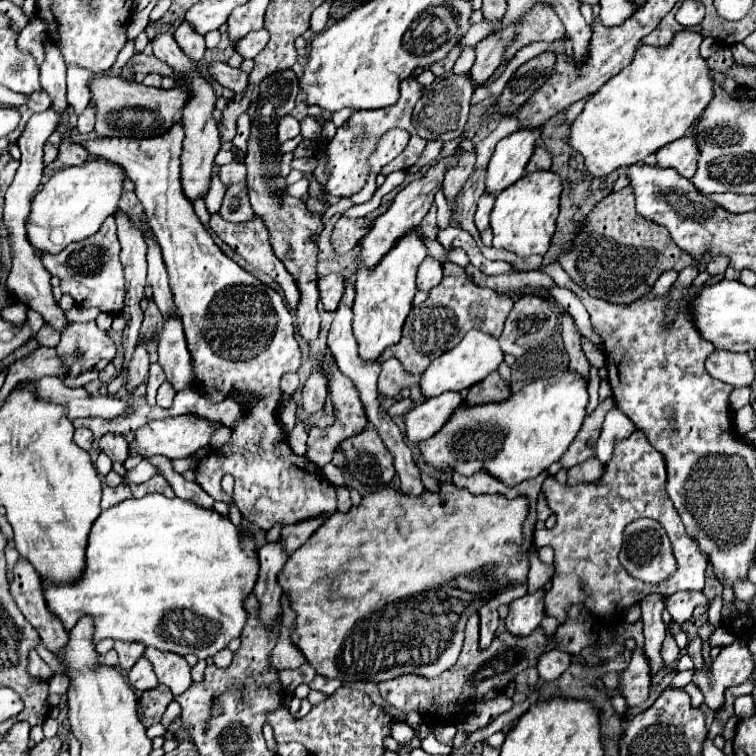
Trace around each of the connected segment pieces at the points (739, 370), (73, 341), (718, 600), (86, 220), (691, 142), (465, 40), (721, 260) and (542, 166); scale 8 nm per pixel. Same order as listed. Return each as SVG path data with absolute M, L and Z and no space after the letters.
M715 350L713 356L709 356L709 360L705 362L705 366L709 368L713 378L717 378L733 388L751 386L751 382L755 378L753 364L747 354Z
M73 322L61 334L57 354L69 366L69 376L91 370L101 358L115 358L117 348L111 336L97 328L95 322Z
M715 596L711 602L709 602L709 622L717 628L717 626L721 626L721 608L723 608L723 598L721 596Z
M87 160L81 166L71 166L67 170L55 172L45 182L45 186L35 194L31 202L31 214L27 218L25 228L27 228L27 238L33 244L33 248L37 248L41 254L59 254L71 242L79 242L95 234L105 222L105 218L111 216L117 208L121 188L123 188L123 178L125 178L123 168L117 168L117 164L109 164L105 160Z
M683 136L665 148L661 148L657 154L657 164L661 168L673 168L683 178L691 178L697 170L697 146L695 136Z
M479 22L479 24L475 24L473 28L469 28L469 32L465 32L465 34L461 36L459 44L461 44L461 46L477 46L477 44L483 40L483 36L487 36L487 34L491 34L491 32L493 32L493 24Z
M717 257L712 259L708 265L706 271L710 275L724 274L729 267L729 260L726 257Z
M543 146L535 148L535 152L533 152L533 156L531 156L525 172L529 174L529 172L535 172L535 170L549 170L549 168L551 168L551 156L549 156L549 152Z

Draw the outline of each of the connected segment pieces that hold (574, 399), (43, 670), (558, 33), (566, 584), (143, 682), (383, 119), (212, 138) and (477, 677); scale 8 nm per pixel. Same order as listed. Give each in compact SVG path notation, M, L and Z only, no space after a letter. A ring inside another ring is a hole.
M569 370L549 380L531 382L503 402L481 406L465 406L461 394L443 392L405 414L405 440L419 442L421 456L433 470L459 472L461 476L485 470L505 486L515 486L539 476L563 456L585 420L587 398L587 382Z
M31 652L29 654L29 672L33 676L39 676L41 680L49 680L53 676L53 670L39 658L37 652Z
M535 2L535 6L515 20L515 40L505 48L505 62L509 62L523 46L531 42L555 42L565 36L565 26L549 4Z
M641 430L615 444L613 456L605 464L605 472L599 480L567 486L558 483L551 475L545 478L541 492L547 506L557 514L557 524L552 529L536 529L534 544L535 548L551 546L555 552L557 574L551 590L545 594L545 612L549 616L559 618L561 622L567 618L583 618L587 614L595 614L597 618L621 618L629 606L639 604L649 594L667 596L667 590L679 592L683 588L705 586L707 556L699 550L693 536L685 532L677 510L673 508L669 496L665 496L665 480L667 472L663 456L645 440ZM641 516L661 522L677 560L675 574L657 586L631 578L617 558L623 544L625 526Z
M141 658L141 660L129 670L127 678L129 678L129 684L131 684L135 690L141 690L141 692L153 690L153 688L159 686L157 676L155 676L155 672L153 672L153 666L151 666L149 660L145 660L145 658Z
M407 78L403 84L401 84L401 98L399 102L393 106L393 108L381 108L377 112L353 112L353 116L349 118L349 122L345 122L341 128L337 128L337 134L335 138L327 144L327 150L325 150L325 158L329 160L329 184L327 184L327 192L331 196L339 196L339 198L349 198L353 194L357 194L363 184L365 184L365 172L367 172L367 158L369 158L369 152L373 152L377 140L391 128L405 128L409 134L411 134L411 140L407 144L407 150L403 150L403 154L397 156L397 160L389 162L385 168L383 168L383 174L391 174L395 170L407 170L411 168L417 158L421 156L421 152L425 150L425 140L417 134L417 130L413 128L411 124L411 112L413 112L413 106L417 104L417 100L421 98L419 94L421 86L415 78Z
M163 32L157 34L153 40L153 56L157 56L159 60L167 62L175 72L179 72L185 80L185 88L189 88L189 92L193 92L193 104L189 104L189 108L185 108L185 140L183 140L183 154L181 154L181 186L183 192L187 196L189 202L195 202L199 198L205 198L211 186L211 168L213 168L213 158L217 154L217 150L221 148L219 142L219 130L213 118L213 110L215 110L215 92L213 88L203 80L201 72L199 72L199 64L193 64L193 60L189 60L181 48L177 46L173 34Z
M471 614L465 626L465 640L463 640L463 650L457 660L457 664L449 670L445 670L437 678L423 678L417 674L405 674L397 676L393 680L381 682L379 692L381 696L397 710L419 710L423 716L435 716L441 718L443 722L453 722L457 712L465 708L469 700L489 700L489 696L497 696L499 688L505 688L521 670L527 670L531 666L537 666L537 660L541 654L549 652L555 648L555 638L545 634L543 628L537 628L531 632L527 638L525 636L511 636L509 632L503 632L497 636L491 644L491 648L481 650L479 648L479 614Z

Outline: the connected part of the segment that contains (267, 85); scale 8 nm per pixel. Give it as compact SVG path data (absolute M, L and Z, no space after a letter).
M287 68L269 74L253 92L251 106L247 110L251 118L251 134L247 142L247 156L245 156L245 166L247 166L247 184L249 184L249 196L251 196L251 206L255 214L265 222L269 228L271 236L271 246L277 258L285 264L289 274L293 276L295 284L301 290L301 300L295 308L297 314L297 324L299 324L299 334L303 340L313 342L319 334L319 312L317 312L317 302L319 302L319 292L317 292L317 242L313 242L313 236L319 236L323 230L321 218L313 216L305 202L299 198L293 198L287 194L287 182L285 176L279 172L281 156L283 152L279 150L277 142L277 126L279 120L295 108L295 98L299 92L297 84L297 74Z

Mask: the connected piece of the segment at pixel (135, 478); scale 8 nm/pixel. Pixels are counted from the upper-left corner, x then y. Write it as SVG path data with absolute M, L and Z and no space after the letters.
M141 460L133 470L127 472L127 478L129 478L131 482L135 482L135 484L143 484L143 482L147 482L151 476L155 476L155 474L159 474L159 470L157 470L149 460Z

